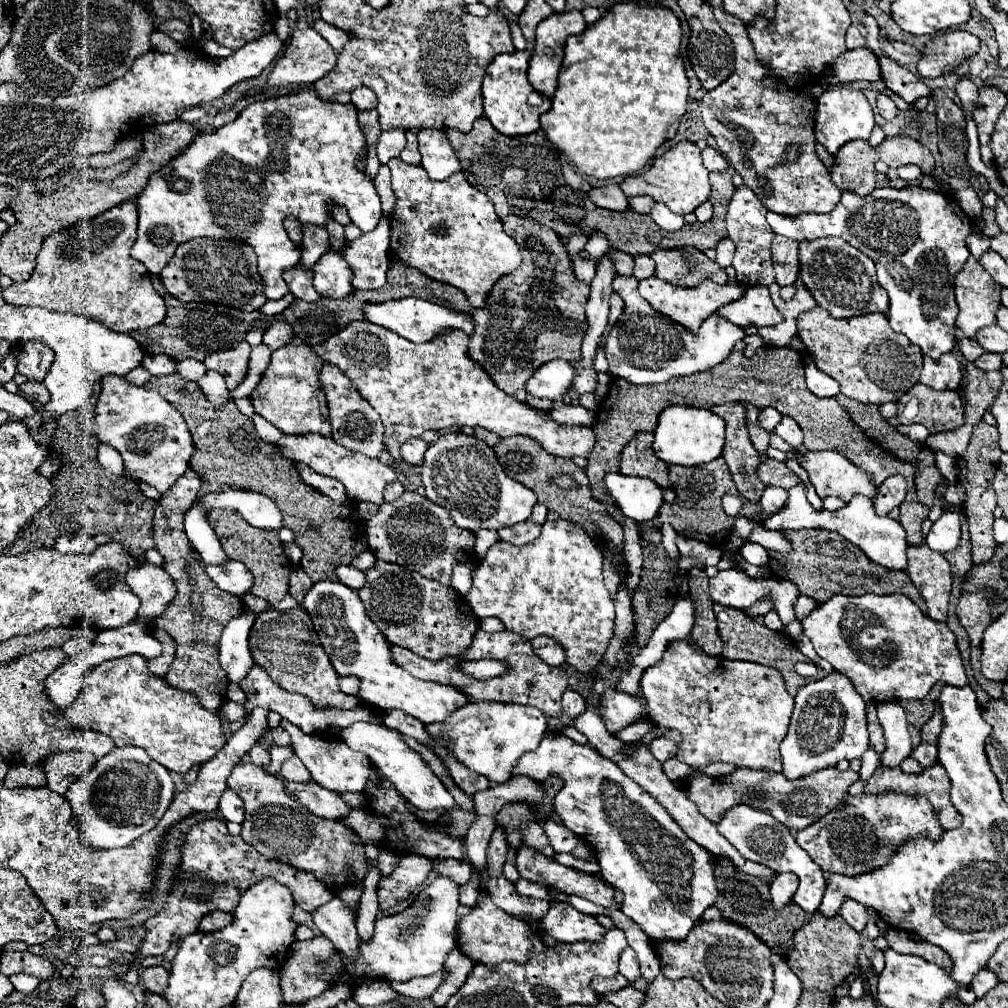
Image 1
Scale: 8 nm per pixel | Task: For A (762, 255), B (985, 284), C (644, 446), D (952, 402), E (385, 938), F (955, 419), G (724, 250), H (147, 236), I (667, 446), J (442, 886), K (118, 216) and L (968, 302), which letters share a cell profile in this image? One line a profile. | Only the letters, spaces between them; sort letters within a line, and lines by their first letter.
A
B L
C
D F
E J
G
H
I
K

